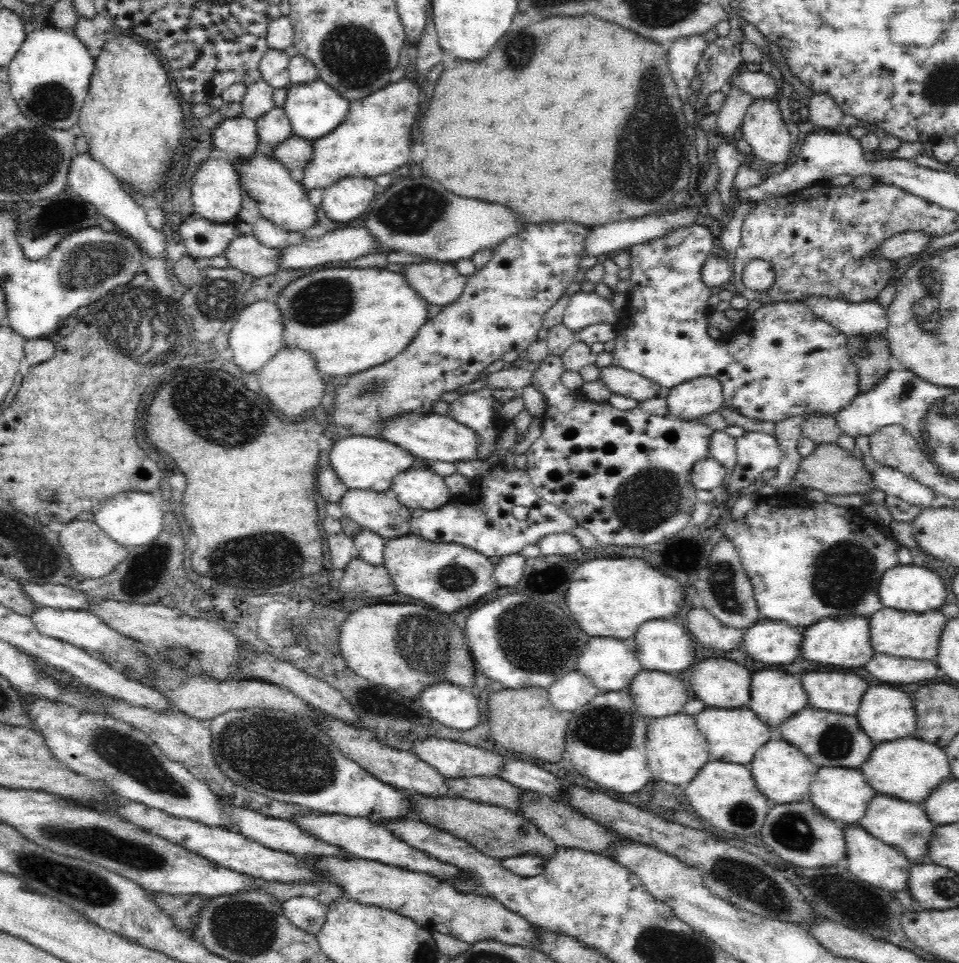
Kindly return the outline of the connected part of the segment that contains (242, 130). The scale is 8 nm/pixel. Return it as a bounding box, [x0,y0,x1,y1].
[211,116,259,158]

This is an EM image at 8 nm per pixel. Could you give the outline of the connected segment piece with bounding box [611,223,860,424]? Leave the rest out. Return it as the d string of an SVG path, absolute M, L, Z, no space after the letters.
M692 223L690 226L672 226L666 234L628 248L631 290L615 324L617 337L611 350L611 364L669 389L695 378L714 377L722 385L723 409L737 410L738 414L752 420L776 424L800 415L822 414L835 418L860 394L858 367L850 358L848 337L818 318L804 303L792 300L762 305L732 331L718 338L710 337L706 327L711 288L701 280L700 268L712 254L712 246L710 230Z

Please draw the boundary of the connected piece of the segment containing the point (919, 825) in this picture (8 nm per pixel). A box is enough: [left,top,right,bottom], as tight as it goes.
[857,796,934,861]

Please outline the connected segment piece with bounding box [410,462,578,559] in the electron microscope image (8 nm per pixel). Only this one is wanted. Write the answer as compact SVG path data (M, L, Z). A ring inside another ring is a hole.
M496 462L490 470L474 479L471 490L458 498L452 498L444 507L438 510L412 510L410 516L410 532L435 543L454 543L471 550L476 550L479 554L490 559L493 556L504 557L507 555L520 553L529 544L537 544L542 537L549 534L570 533L578 521L570 517L562 508L545 502L538 496L536 487L532 485L531 478L526 469L506 470L503 462ZM516 506L528 508L528 518L526 520L516 520L512 510Z

